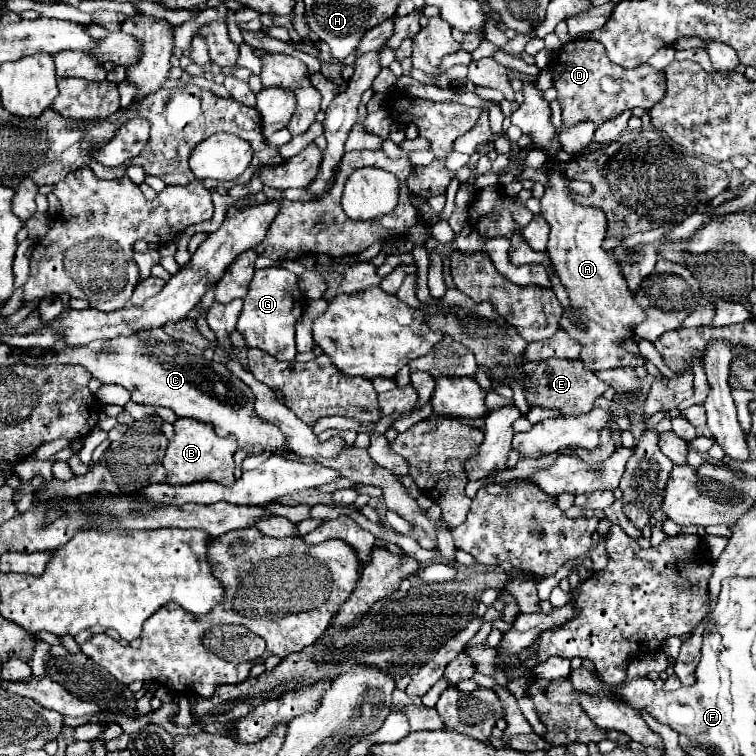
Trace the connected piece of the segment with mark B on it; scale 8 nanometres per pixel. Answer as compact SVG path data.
M177 419L175 423L175 439L169 443L163 467L167 469L167 483L197 483L197 481L215 481L221 485L233 485L235 483L235 449L237 441L235 437L219 439L211 425L195 421L195 419Z

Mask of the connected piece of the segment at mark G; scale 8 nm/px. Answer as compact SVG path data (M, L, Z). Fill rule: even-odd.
M277 267L257 269L243 303L243 311L237 321L237 331L243 335L245 345L249 349L257 347L279 361L293 361L297 355L295 323L303 313L301 309L303 305L301 305L301 293L295 273Z

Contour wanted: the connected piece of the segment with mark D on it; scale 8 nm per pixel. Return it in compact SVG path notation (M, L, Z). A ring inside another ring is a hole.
M575 39L563 45L551 57L553 85L557 89L557 101L563 109L563 123L575 125L583 119L601 125L609 117L623 113L625 109L651 109L665 97L665 73L655 71L651 65L639 65L635 69L623 69L609 61L603 45L597 41Z

